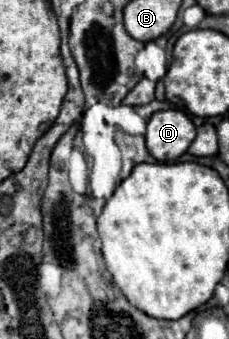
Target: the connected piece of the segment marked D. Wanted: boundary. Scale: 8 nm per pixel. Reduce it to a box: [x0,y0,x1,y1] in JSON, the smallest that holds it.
[147,110,195,162]

